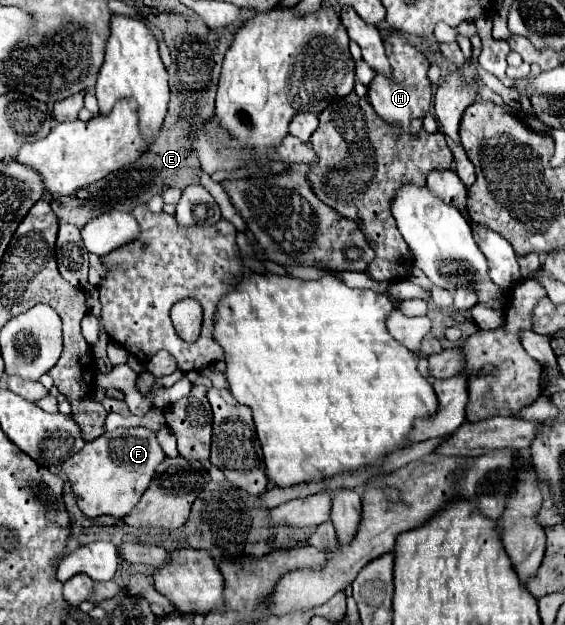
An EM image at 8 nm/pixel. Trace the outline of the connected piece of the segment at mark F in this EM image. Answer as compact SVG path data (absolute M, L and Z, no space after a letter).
M117 428L93 442L87 442L75 456L63 464L63 472L71 482L77 504L87 516L127 516L143 492L149 488L157 466L165 460L165 452L157 442L157 432L149 428Z

